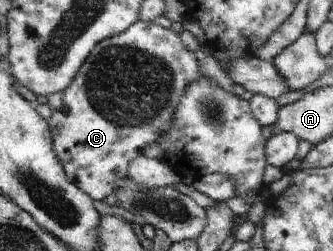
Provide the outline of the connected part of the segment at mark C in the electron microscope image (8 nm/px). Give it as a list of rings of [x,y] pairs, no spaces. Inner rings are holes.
[[[139,20],[126,32],[96,45],[75,80],[64,91],[62,110],[53,111],[47,119],[55,138],[56,154],[67,171],[67,177],[76,186],[94,200],[104,200],[118,190],[117,184],[128,176],[132,161],[142,156],[146,146],[160,142],[163,134],[175,124],[180,96],[191,82],[201,77],[196,55],[186,50],[180,34],[152,21]]]

